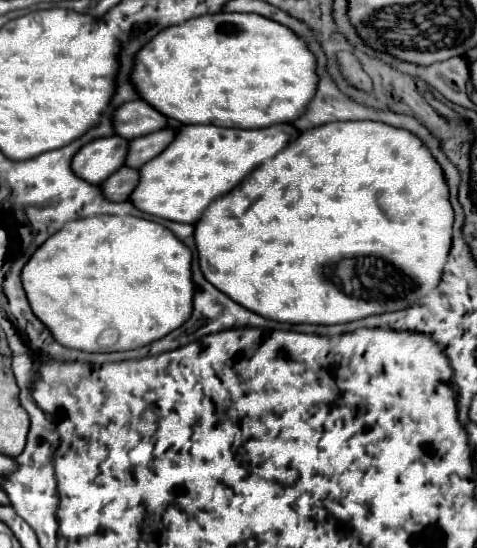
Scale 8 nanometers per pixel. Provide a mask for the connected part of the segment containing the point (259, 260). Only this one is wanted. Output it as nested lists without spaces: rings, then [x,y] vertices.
[[[337,121],[329,125],[321,125],[317,129],[303,131],[289,149],[281,149],[283,153],[261,165],[253,177],[245,177],[229,197],[221,197],[221,201],[213,201],[209,209],[205,209],[205,217],[195,225],[195,245],[199,253],[199,267],[203,277],[211,281],[221,293],[243,305],[245,309],[273,319],[281,323],[315,323],[315,325],[335,325],[349,323],[369,315],[401,311],[407,307],[415,307],[421,303],[425,295],[429,295],[441,275],[451,247],[453,233],[453,209],[449,203],[449,189],[443,177],[439,163],[433,159],[429,149],[405,129],[391,127],[387,123],[375,121]]]

